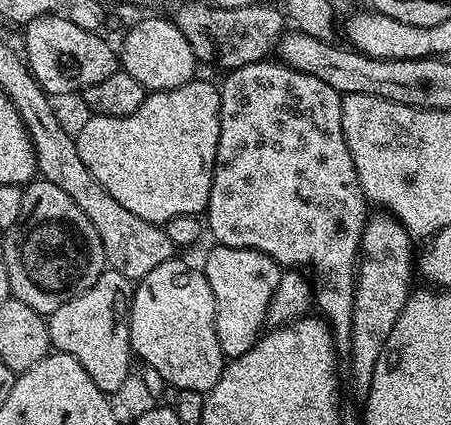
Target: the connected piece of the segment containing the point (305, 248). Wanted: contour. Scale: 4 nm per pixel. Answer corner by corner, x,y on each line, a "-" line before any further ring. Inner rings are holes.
260,61
244,67
236,67
224,83
221,83
219,96
219,144
215,154
215,172
211,178
211,196
205,208
205,227
215,238
214,242
221,247
236,247
237,249
253,249
260,251
275,260
283,269
306,269
313,276
313,303
318,314
322,316
331,334
335,337
335,349
339,353
351,350
351,330
353,329
353,303
355,301
355,281
357,264
361,258
363,245
363,230
369,218
369,200
363,194
357,169
353,165
353,157
349,153
349,145
343,132
343,114
341,113
342,98
338,91
332,89
325,81
316,76
299,71
298,67
288,67
282,61
-
335,187
335,203
327,199

